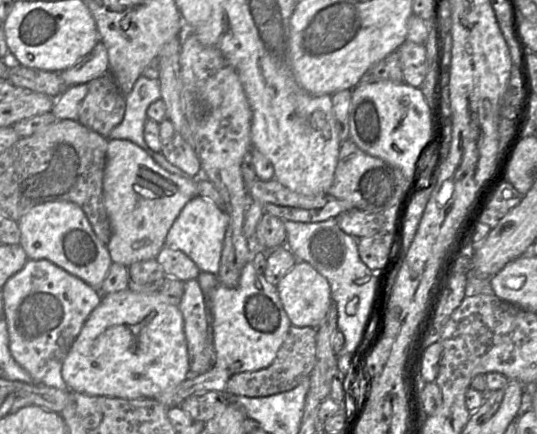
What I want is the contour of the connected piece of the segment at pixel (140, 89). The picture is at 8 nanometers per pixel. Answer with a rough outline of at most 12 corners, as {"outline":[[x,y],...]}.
{"outline":[[141,75],[122,122],[105,138],[131,141],[168,172],[186,176],[144,140],[150,104],[160,98],[159,79]]}

